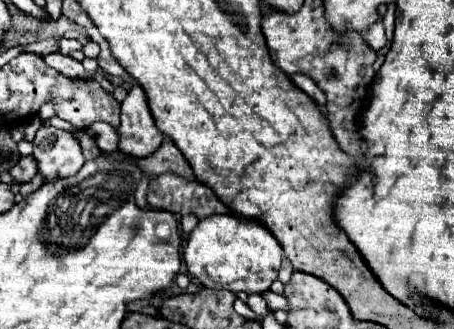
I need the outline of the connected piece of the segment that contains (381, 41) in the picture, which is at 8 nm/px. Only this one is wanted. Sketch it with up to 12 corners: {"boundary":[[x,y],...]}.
{"boundary":[[376,20],[368,32],[364,40],[380,50],[386,44],[384,22]]}

